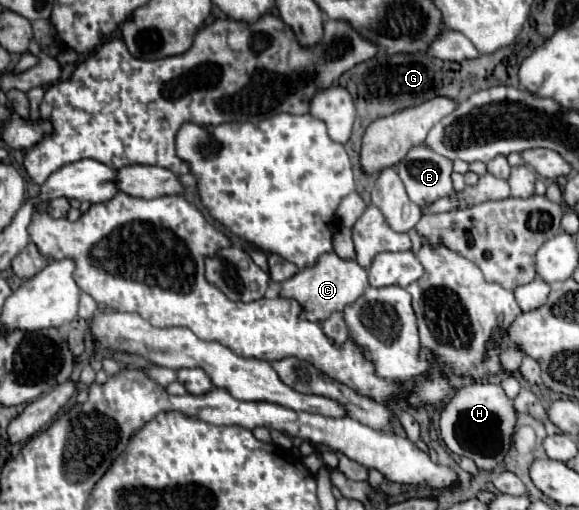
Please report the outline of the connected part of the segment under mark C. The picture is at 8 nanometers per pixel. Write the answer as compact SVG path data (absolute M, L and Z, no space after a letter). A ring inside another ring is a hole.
M334 251L324 253L314 267L300 269L290 281L280 287L280 297L296 299L314 321L324 321L330 313L342 311L346 305L354 303L368 287L368 271L358 265L356 259L342 259Z

